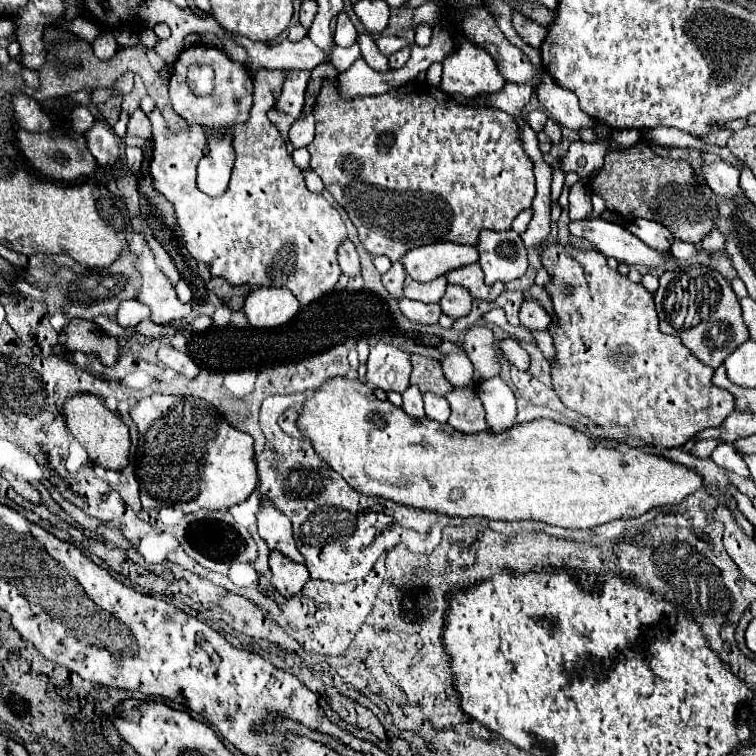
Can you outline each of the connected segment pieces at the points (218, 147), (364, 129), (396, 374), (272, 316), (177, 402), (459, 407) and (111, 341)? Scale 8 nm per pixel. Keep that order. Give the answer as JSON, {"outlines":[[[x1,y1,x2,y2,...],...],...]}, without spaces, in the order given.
{"outlines":[[[222,135,212,137,210,151,206,159,198,163,198,187,202,193,210,197,218,197,228,189,230,171,236,155,232,151,232,143]],[[324,79,320,93,316,95,314,111,316,119,316,135,314,141,308,145,308,151,312,155,312,169,314,173,324,181,324,187,332,193,336,203,344,207,348,217,352,219,354,227,358,229,358,239,364,245,364,249,370,255,386,255,390,261,398,261,406,251,436,243,436,241,454,241,454,243,464,243,464,245,476,245,476,239,482,229,492,229,492,231,508,231,512,227,514,217,528,209,532,205,532,199,536,195,536,181,534,181,534,163,526,155,518,131,516,119,512,115,498,111,498,109,480,109,480,107,460,107,460,103,454,101,452,95,444,93,440,87,428,85,426,81,408,81,402,87,396,87,388,93,382,95,366,95,366,97,356,97,356,99,340,99,338,93,338,81]],[[382,341,370,347,370,355,366,361,366,381,374,389,382,389,386,393,404,393,408,389,410,371,410,353]],[[258,287,252,289,244,303,244,315,252,327,278,327,288,323,300,309,298,299,284,289]],[[154,395,138,401,130,409,130,417,138,427,138,447,134,455,134,475,140,483,140,501,146,511,174,507,180,511,198,509,230,509,242,503,258,485,254,463,254,445,248,433,236,431,226,419,204,399]],[[456,387,446,395,446,399,452,407,448,425,452,425,460,433,487,431,482,402,472,387]],[[70,319,62,333,66,337,64,347,68,351,78,349,82,353,92,353,92,355,96,355,100,359,102,365,114,365,118,355,120,355,120,347,116,343,118,339,108,337,92,321]]]}

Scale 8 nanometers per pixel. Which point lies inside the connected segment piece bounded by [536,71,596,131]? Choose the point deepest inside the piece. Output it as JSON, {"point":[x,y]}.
{"point":[560,103]}

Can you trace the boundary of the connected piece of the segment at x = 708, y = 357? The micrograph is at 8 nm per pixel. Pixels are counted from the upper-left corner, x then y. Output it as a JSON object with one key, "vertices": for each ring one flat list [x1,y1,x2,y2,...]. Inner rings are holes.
{"vertices":[[684,265,666,271,660,277,654,303,660,317,660,331,678,335,692,355,712,369,718,369,724,363,724,355,748,339,738,297,734,295,730,283,706,265]]}

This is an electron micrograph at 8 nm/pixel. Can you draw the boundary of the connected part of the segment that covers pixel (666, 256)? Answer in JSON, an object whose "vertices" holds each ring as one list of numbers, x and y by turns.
{"vertices":[[600,217,588,219,588,221,572,221,570,233,594,243,602,255,614,257,616,261,622,261,628,265,642,265,648,269,656,269,666,265,670,259,674,259,670,251,650,249,626,227,604,221]]}

